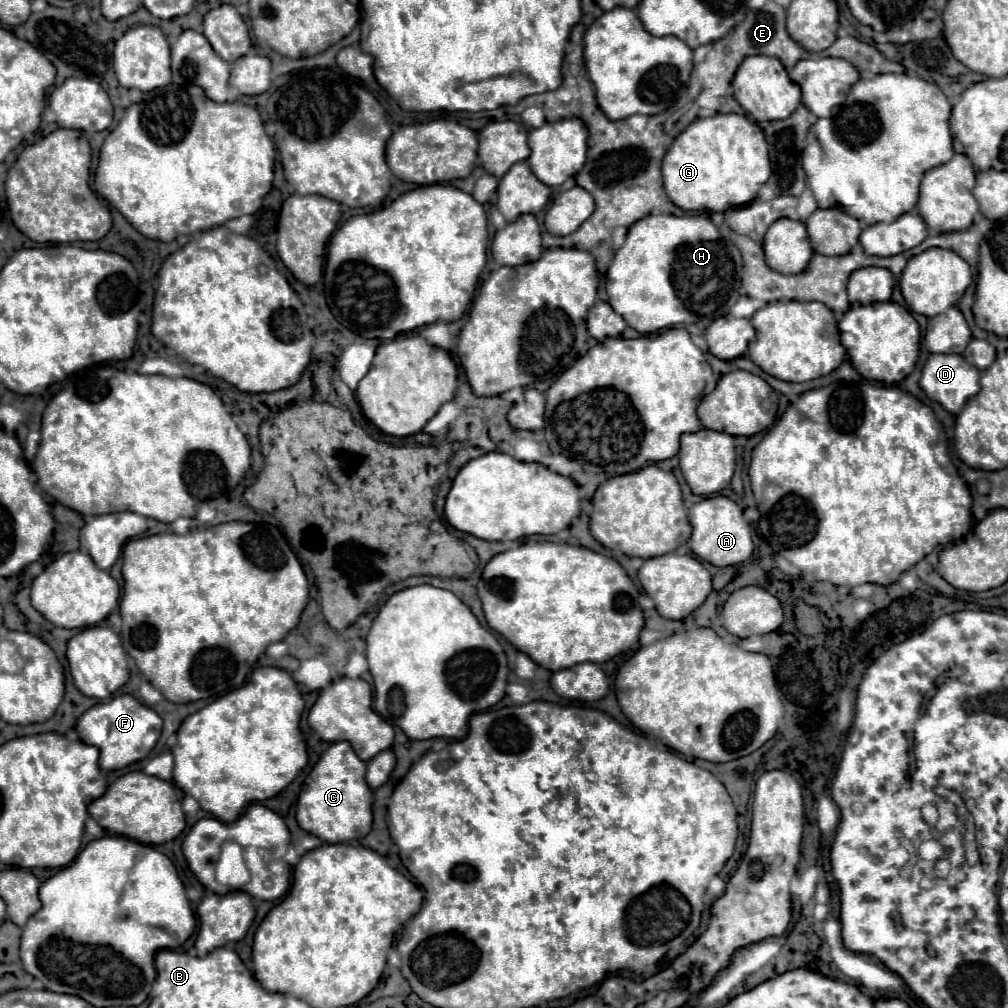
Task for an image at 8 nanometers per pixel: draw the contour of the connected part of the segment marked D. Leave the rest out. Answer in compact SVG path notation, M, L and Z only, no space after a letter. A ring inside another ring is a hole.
M930 354L922 368L920 386L950 414L958 414L970 396L978 394L980 370L958 354Z

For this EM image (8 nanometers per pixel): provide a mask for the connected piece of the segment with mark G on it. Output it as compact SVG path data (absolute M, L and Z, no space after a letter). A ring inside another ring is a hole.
M716 114L712 118L694 120L682 134L676 136L662 160L664 190L668 198L686 212L724 212L734 206L744 206L756 200L760 186L770 178L772 167L768 144L758 124L742 114Z

